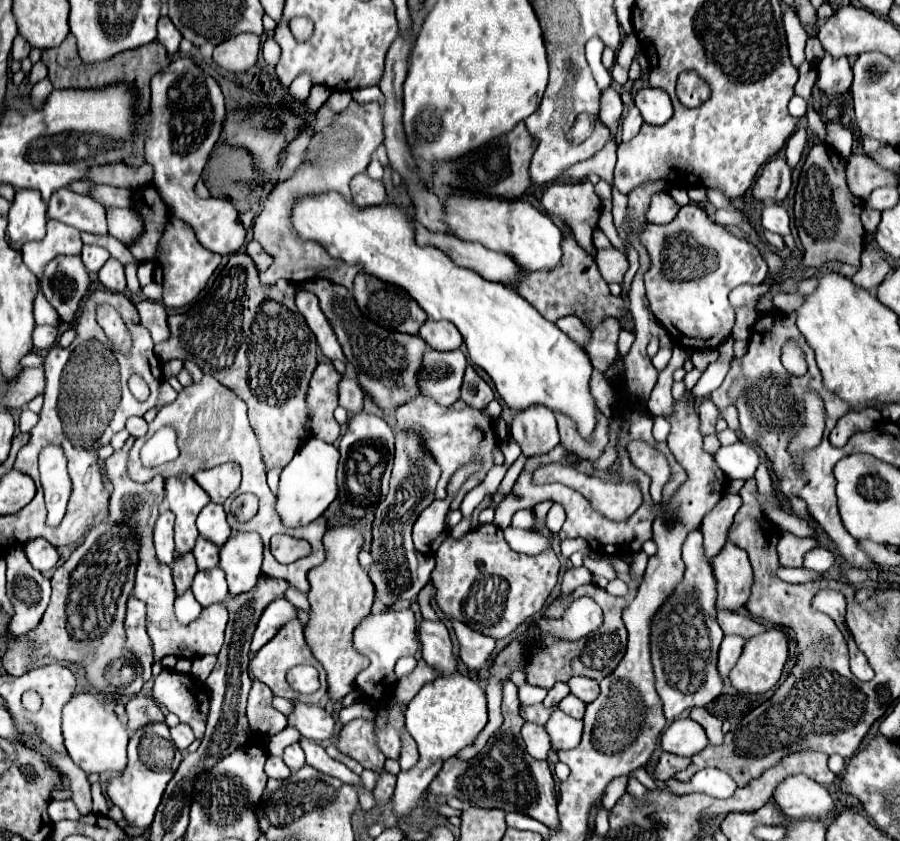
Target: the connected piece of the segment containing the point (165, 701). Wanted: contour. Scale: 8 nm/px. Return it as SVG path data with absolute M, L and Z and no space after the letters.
M164 669L154 681L154 699L170 713L178 715L182 723L188 723L198 739L204 735L208 693L202 681L192 675Z

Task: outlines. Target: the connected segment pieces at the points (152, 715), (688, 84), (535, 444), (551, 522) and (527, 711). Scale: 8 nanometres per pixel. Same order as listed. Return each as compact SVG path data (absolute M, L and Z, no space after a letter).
M134 695L126 703L126 713L128 713L128 729L132 731L148 725L148 721L164 721L158 703L144 695Z
M684 71L676 83L676 95L686 107L698 107L710 97L710 85L698 77L696 71Z
M530 405L518 411L510 425L510 435L526 457L548 453L560 443L554 413L544 405Z
M554 503L546 515L546 527L552 533L558 533L562 529L562 525L564 525L564 509L558 503Z
M536 703L536 705L522 705L520 707L520 715L522 715L522 719L526 719L526 721L536 721L536 723L546 723L548 721L548 717L552 715L552 711L554 711L554 707L544 707L542 703Z

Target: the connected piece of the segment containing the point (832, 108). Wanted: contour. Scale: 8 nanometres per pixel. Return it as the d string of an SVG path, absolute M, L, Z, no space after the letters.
M826 57L816 65L818 71L818 87L824 91L826 99L824 99L824 115L828 121L836 119L840 113L838 107L838 99L850 89L852 85L852 69L848 65L848 59L840 57L840 59L832 59Z

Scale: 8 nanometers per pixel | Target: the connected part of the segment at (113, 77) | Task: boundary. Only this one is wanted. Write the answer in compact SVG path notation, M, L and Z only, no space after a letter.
M68 35L62 45L54 47L54 49L48 49L42 53L42 59L48 67L48 79L52 81L54 87L58 89L70 89L70 87L76 87L76 89L92 89L92 87L104 87L108 83L114 83L114 81L130 81L136 85L138 95L140 95L140 111L146 111L148 109L148 85L150 85L150 79L164 67L168 65L170 57L164 49L164 45L160 45L160 41L152 41L140 49L132 49L132 51L124 51L124 53L118 53L116 57L110 57L108 61L98 61L98 63L84 63L78 55L78 49L76 49L76 39L72 35Z

